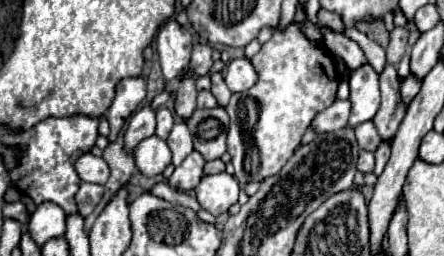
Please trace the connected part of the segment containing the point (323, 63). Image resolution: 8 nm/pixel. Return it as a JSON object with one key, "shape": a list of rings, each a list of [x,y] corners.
{"shape":[[[292,21],[282,31],[274,31],[272,39],[264,43],[262,49],[250,61],[258,73],[256,85],[246,93],[234,93],[230,103],[226,105],[226,113],[230,115],[228,153],[232,155],[232,165],[236,169],[234,177],[240,181],[240,185],[246,185],[248,181],[262,181],[270,175],[276,175],[284,167],[284,163],[292,157],[294,149],[300,145],[300,139],[310,127],[312,119],[336,101],[336,89],[340,83],[334,57],[324,47],[310,41],[304,35],[302,25],[296,21]]]}

